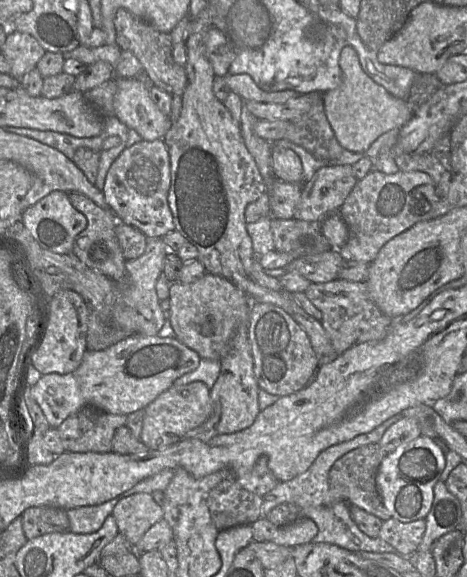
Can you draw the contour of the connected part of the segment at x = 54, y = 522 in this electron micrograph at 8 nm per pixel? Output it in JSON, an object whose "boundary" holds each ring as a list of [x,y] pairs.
{"boundary":[[[30,507],[21,514],[23,532],[28,540],[49,534],[69,531],[69,519],[62,508]]]}

